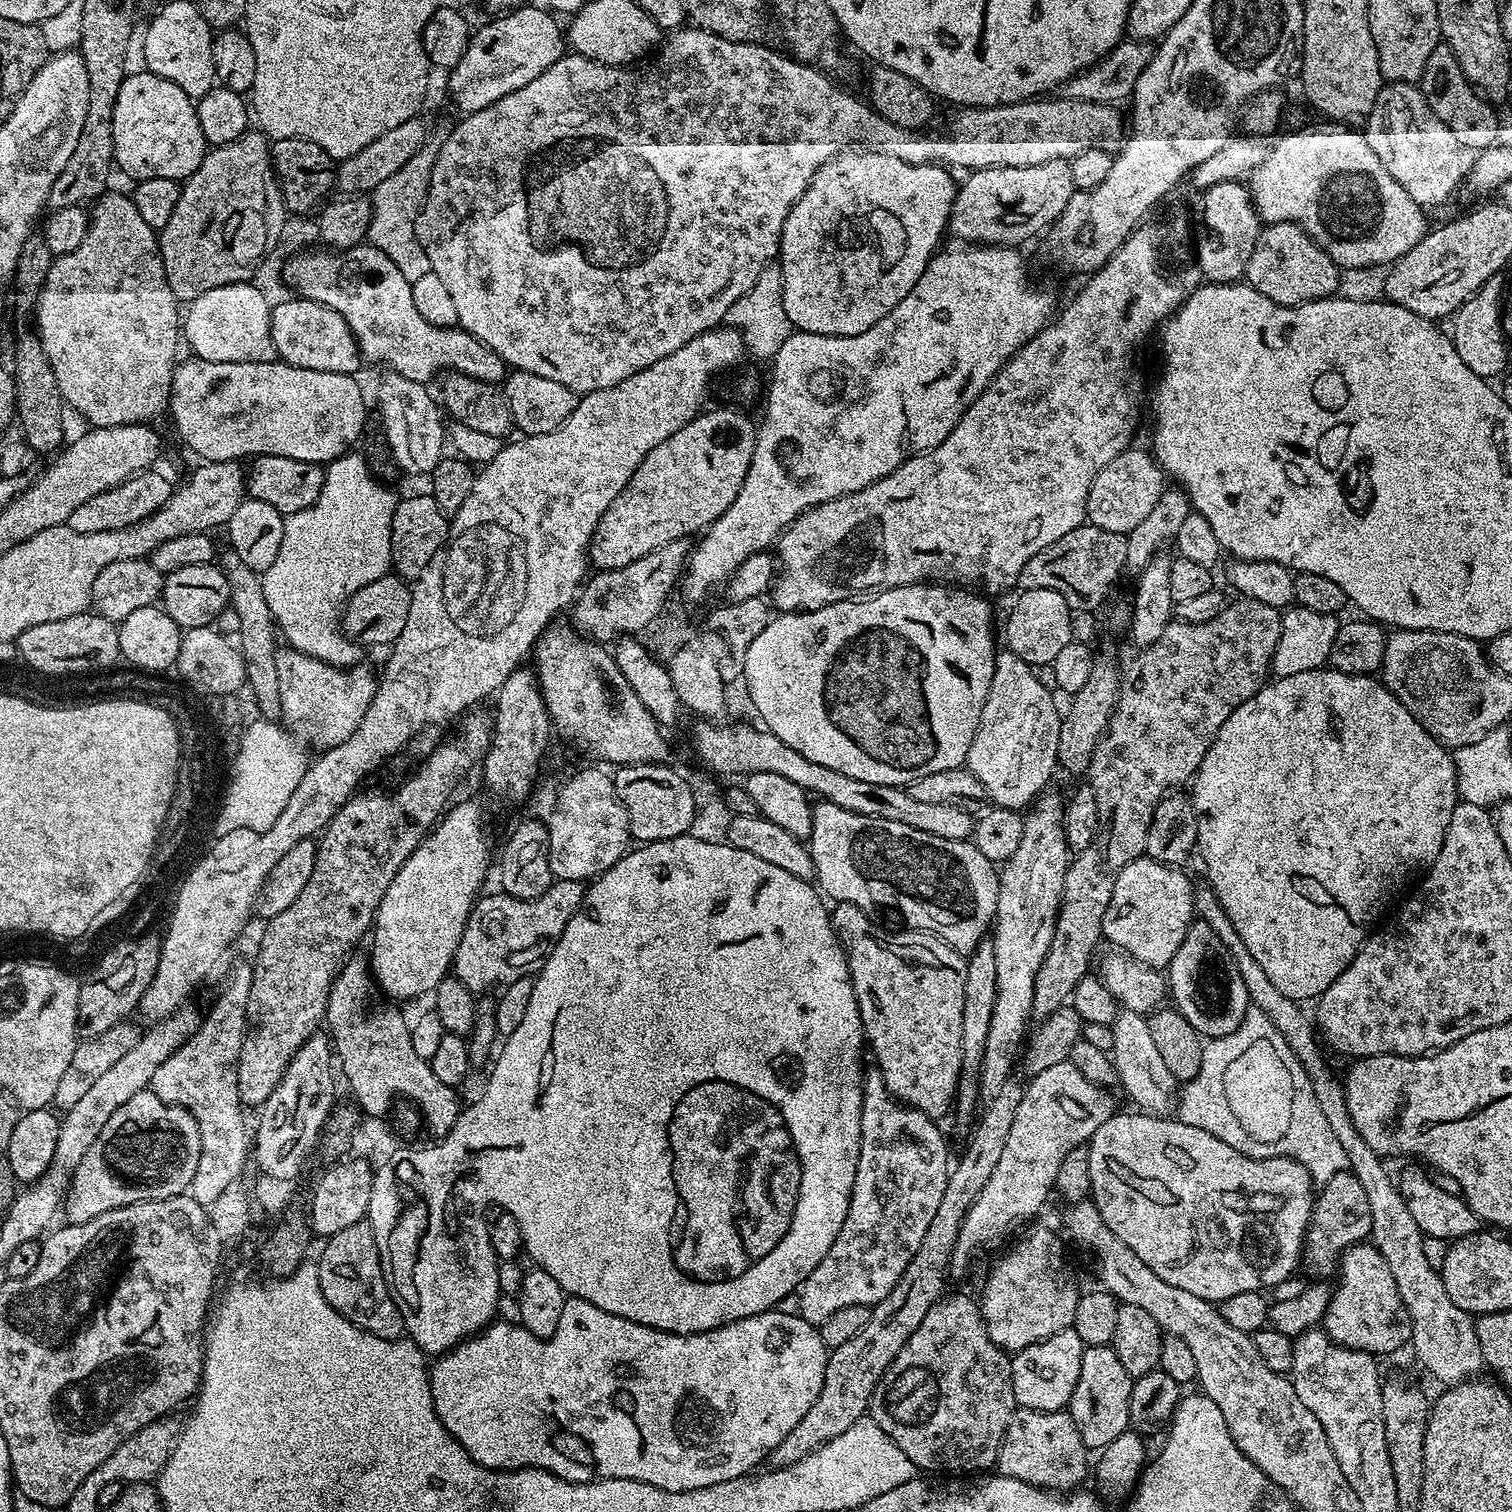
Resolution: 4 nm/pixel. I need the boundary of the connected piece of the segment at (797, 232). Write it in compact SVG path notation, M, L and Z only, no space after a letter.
M845 150L821 166L814 174L810 186L806 186L802 198L798 198L798 202L790 210L786 226L782 226L778 253L782 274L782 302L785 304L786 315L790 318L793 329L823 336L853 336L870 330L870 326L874 326L886 314L890 314L890 310L894 310L894 306L898 306L898 302L902 302L902 298L906 298L906 294L914 290L918 278L922 278L926 266L941 247L940 239L943 238L944 232L946 236L957 187L947 167L938 164L902 162L902 158L894 158L890 154L875 150Z

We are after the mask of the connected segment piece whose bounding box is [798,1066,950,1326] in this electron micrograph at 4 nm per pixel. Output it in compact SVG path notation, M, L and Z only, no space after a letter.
M869 1068L862 1076L860 1153L846 1222L842 1222L842 1230L838 1230L838 1238L834 1238L834 1246L830 1246L826 1258L814 1266L798 1289L799 1315L817 1326L826 1322L830 1314L842 1310L842 1306L874 1306L898 1286L898 1278L902 1278L906 1266L910 1266L910 1258L918 1254L918 1246L922 1246L922 1238L926 1238L926 1229L942 1202L942 1194L946 1194L950 1160L948 1164L948 1144L936 1125L939 1123L917 1108L900 1103L890 1094L880 1069Z

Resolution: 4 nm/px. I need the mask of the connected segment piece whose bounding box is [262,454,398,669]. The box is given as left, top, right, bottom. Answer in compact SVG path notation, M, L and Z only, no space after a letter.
M352 455L339 456L327 465L322 494L318 494L314 506L284 517L278 558L274 558L273 564L262 573L262 590L270 605L270 614L276 619L279 635L288 639L285 640L287 647L297 648L302 654L310 654L343 669L361 663L362 648L344 635L340 627L341 609L354 593L362 590L362 586L370 586L370 582L389 575L392 568L392 519L398 503L398 496L372 477L367 462Z

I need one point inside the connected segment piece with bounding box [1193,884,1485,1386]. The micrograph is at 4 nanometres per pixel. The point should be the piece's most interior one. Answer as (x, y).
(1444, 1338)

